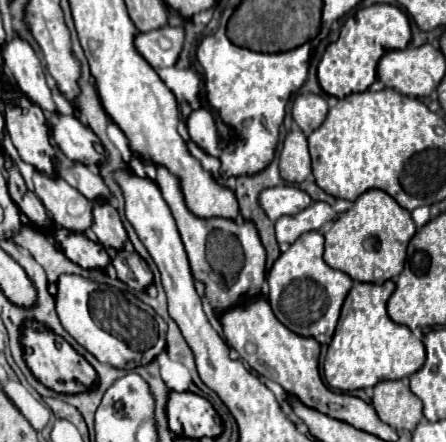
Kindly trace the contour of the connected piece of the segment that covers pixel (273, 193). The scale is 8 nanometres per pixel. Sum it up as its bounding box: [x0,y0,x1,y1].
[260,186,312,222]

